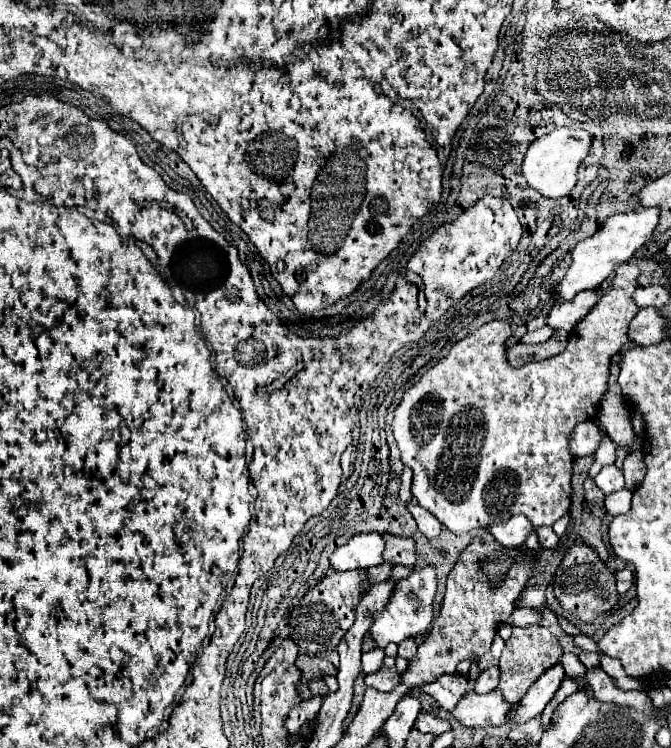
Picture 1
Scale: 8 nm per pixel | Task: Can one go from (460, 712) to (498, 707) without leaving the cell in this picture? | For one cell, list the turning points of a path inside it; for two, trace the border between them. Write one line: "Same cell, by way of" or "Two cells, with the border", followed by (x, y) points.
Same cell, by way of (480, 712)

